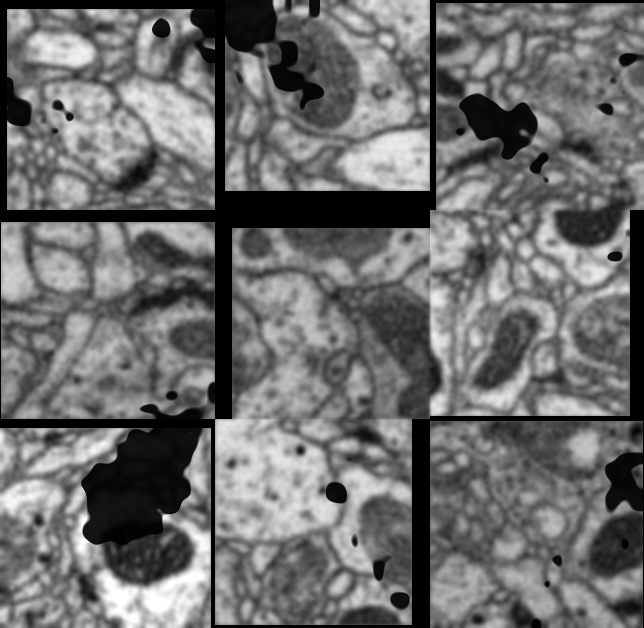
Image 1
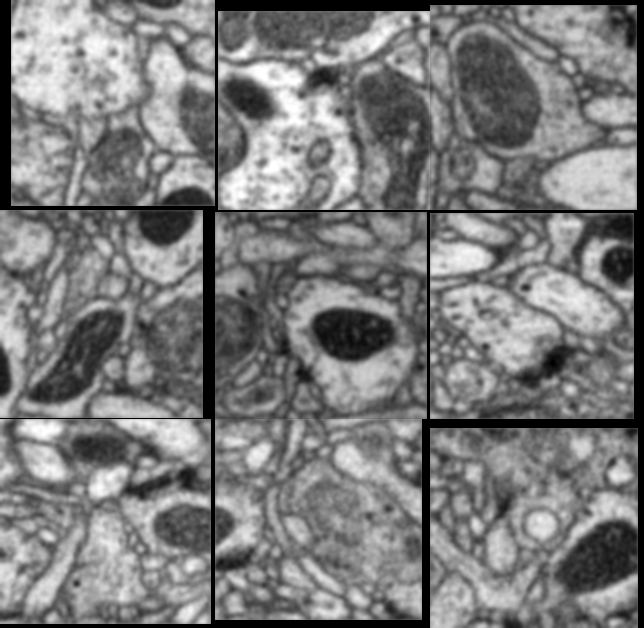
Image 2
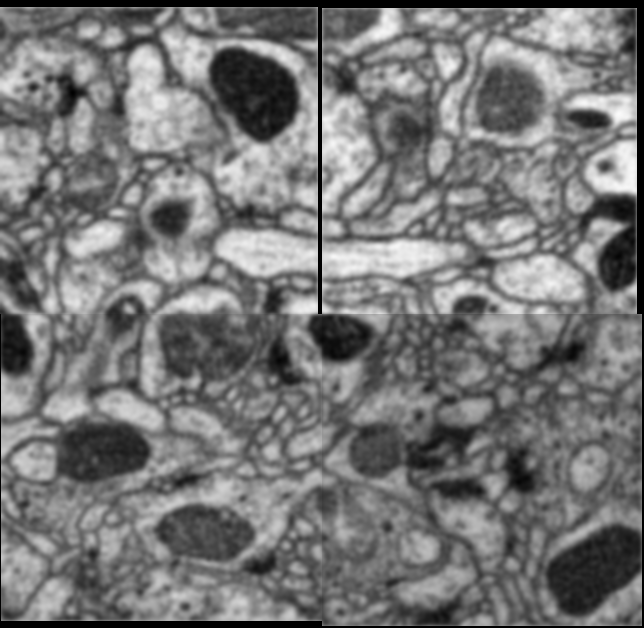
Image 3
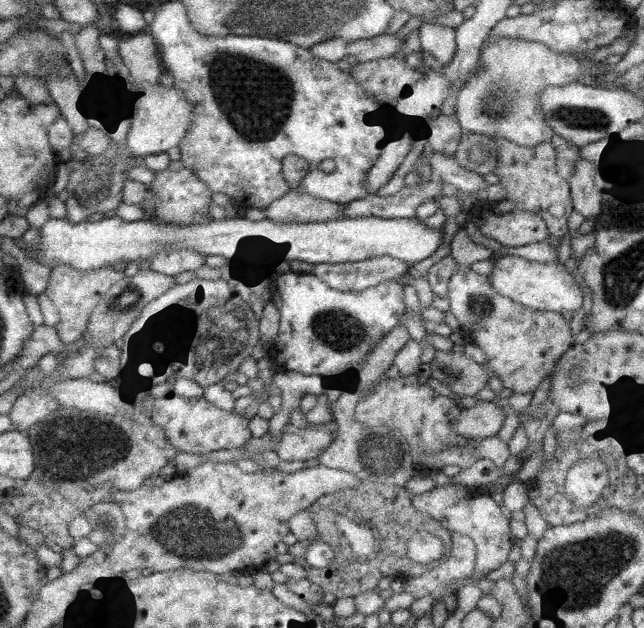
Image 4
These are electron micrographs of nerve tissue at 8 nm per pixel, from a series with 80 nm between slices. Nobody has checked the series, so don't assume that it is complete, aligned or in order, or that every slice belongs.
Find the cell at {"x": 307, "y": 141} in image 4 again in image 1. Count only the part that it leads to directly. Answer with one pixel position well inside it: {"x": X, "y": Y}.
{"x": 304, "y": 327}

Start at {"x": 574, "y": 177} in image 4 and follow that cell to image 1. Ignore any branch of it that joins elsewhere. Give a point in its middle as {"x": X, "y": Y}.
{"x": 155, "y": 44}

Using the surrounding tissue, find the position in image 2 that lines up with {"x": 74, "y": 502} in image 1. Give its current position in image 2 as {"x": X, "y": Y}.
{"x": 288, "y": 287}

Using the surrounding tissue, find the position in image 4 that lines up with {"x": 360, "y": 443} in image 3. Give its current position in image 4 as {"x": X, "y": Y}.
{"x": 367, "y": 443}

